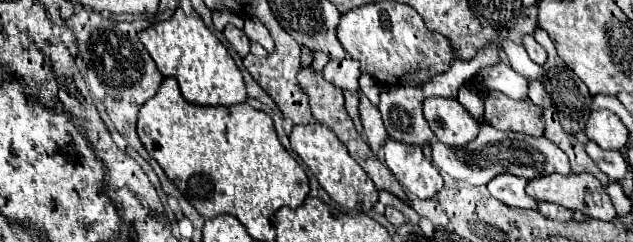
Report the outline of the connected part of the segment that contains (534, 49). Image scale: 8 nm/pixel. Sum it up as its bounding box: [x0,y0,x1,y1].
[524,36,546,64]

